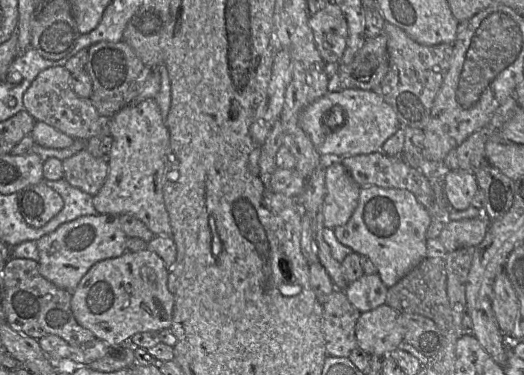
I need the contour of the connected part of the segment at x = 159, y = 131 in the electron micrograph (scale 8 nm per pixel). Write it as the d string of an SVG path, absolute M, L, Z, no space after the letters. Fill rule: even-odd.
M146 99L139 103L131 103L109 119L105 119L105 129L100 138L110 135L113 139L109 153L108 175L103 187L93 196L93 205L99 214L129 214L140 219L155 236L172 236L170 219L163 197L164 167L171 153L169 131L164 123L159 106L155 99Z

